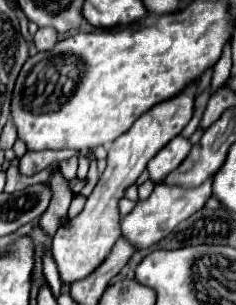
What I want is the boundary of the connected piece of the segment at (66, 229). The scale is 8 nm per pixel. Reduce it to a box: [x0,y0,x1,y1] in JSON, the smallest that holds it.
[53,80,197,286]

